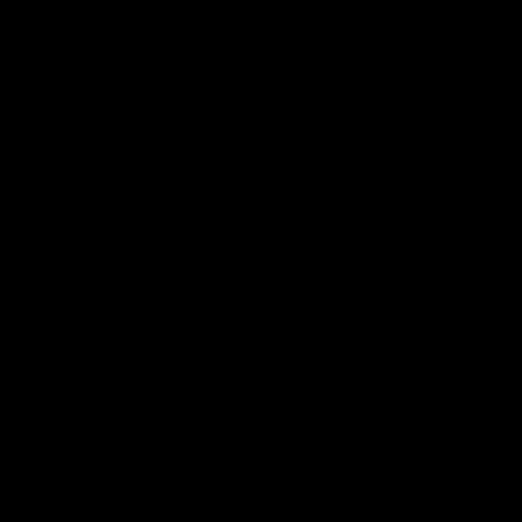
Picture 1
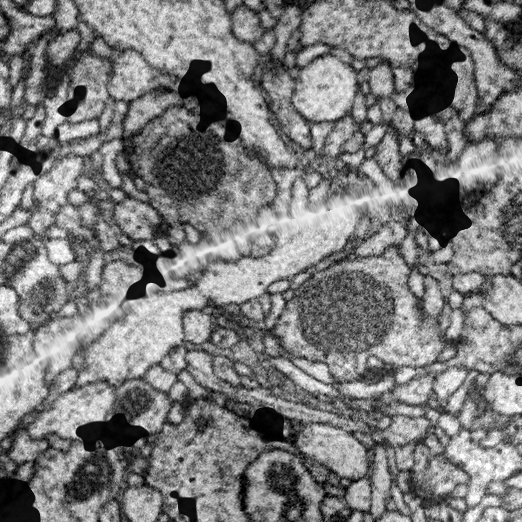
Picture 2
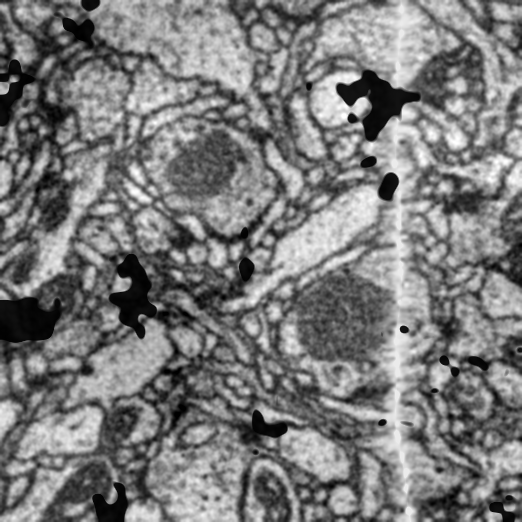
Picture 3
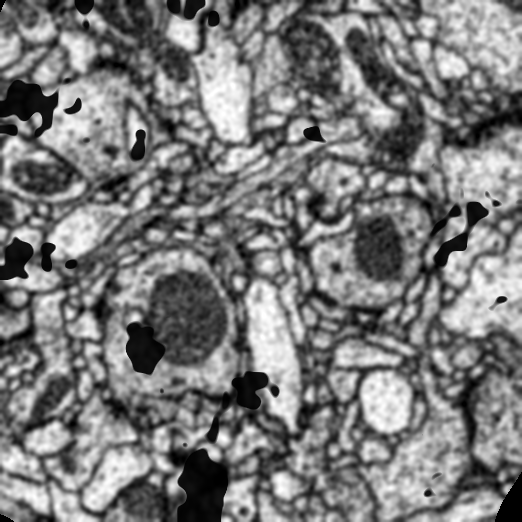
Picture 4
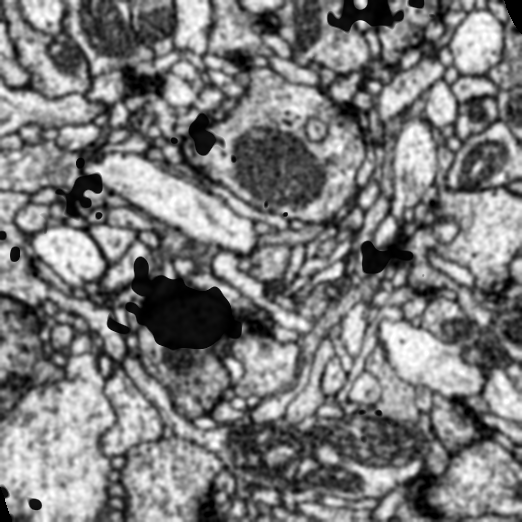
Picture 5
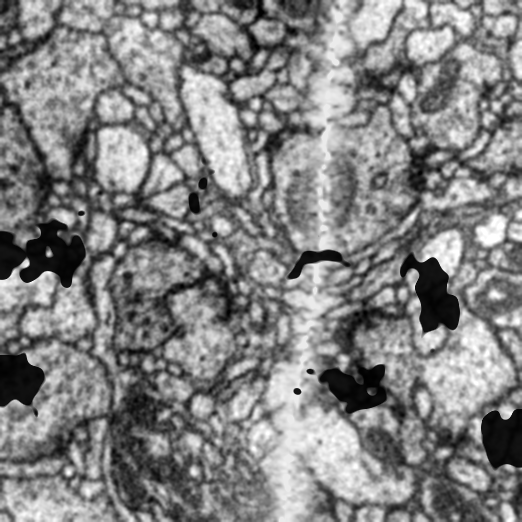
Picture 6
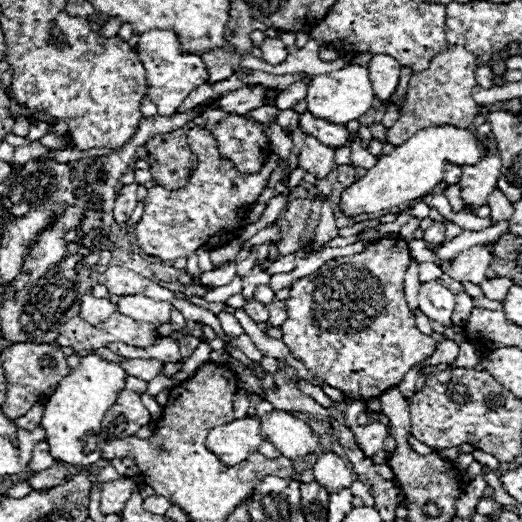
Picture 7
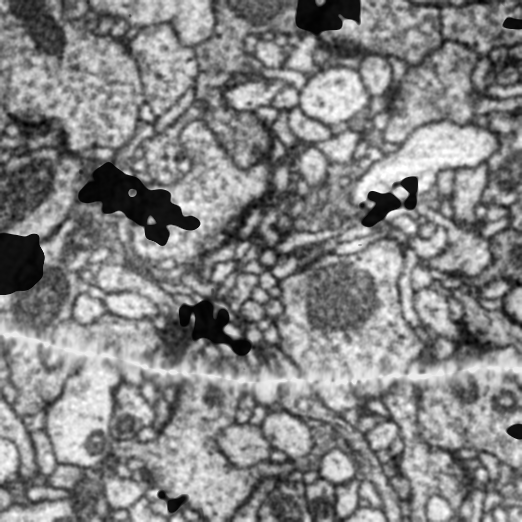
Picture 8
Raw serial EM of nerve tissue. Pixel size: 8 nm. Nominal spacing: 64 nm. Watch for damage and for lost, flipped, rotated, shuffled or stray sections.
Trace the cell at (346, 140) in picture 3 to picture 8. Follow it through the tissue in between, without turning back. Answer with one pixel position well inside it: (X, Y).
(306, 130)

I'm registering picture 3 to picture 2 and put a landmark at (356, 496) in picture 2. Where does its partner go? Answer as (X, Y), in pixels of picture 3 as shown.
(341, 507)

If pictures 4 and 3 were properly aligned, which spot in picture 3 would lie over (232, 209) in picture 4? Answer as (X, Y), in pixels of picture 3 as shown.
(226, 318)

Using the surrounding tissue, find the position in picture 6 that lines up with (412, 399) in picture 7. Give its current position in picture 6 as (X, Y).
(432, 142)

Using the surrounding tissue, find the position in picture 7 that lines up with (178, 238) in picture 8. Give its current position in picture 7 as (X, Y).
(185, 238)

